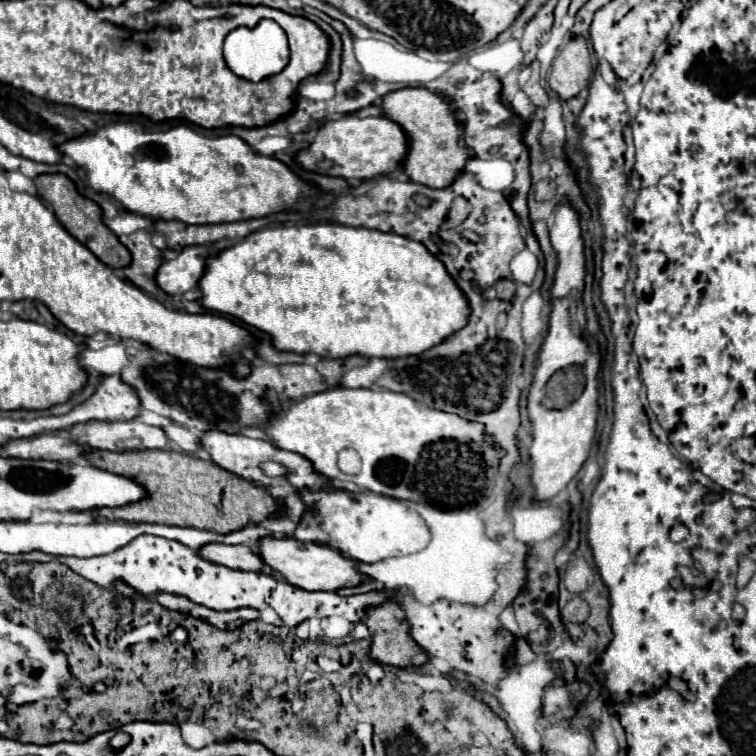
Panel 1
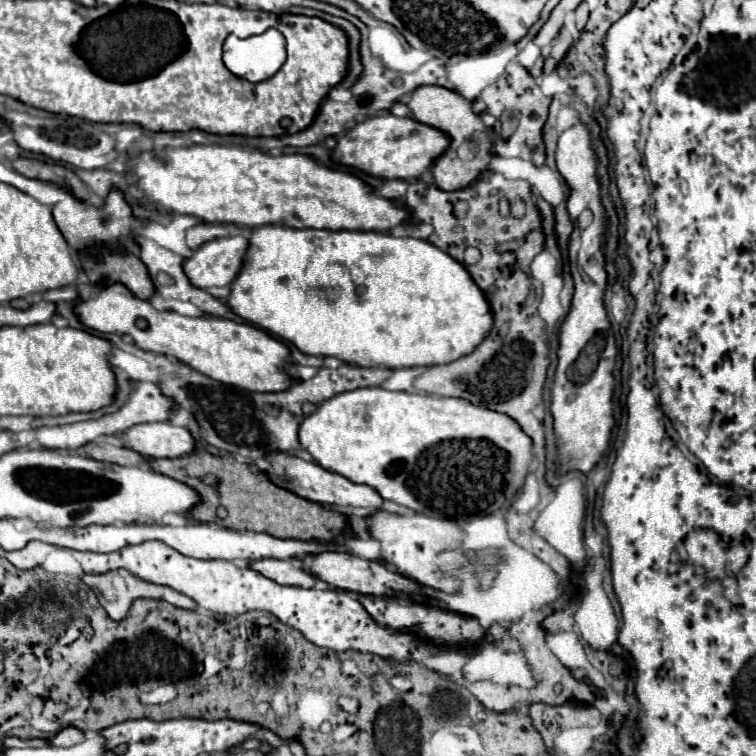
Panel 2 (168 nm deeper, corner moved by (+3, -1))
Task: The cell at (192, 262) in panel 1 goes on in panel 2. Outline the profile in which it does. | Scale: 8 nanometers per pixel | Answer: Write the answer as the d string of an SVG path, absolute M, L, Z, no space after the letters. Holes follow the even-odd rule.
M242 235L214 239L184 261L184 271L192 285L200 289L230 285L242 269L248 247L250 243Z

